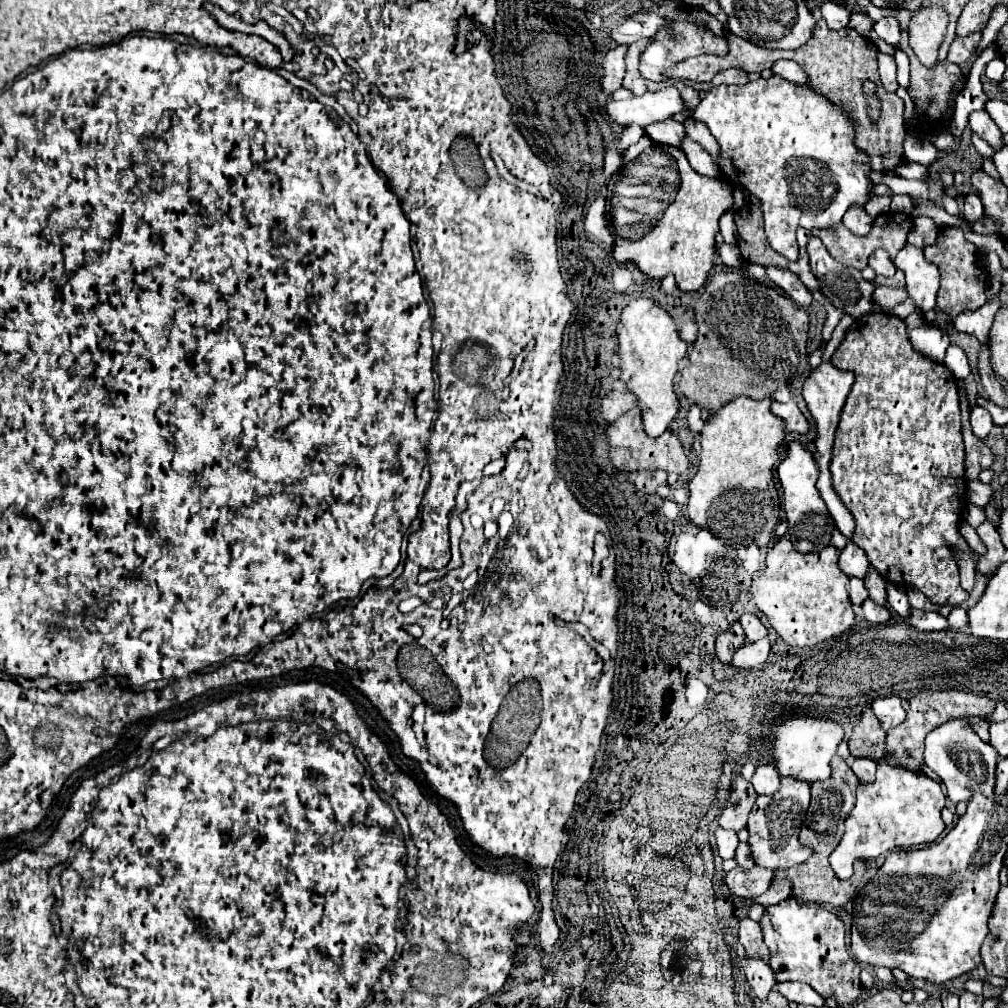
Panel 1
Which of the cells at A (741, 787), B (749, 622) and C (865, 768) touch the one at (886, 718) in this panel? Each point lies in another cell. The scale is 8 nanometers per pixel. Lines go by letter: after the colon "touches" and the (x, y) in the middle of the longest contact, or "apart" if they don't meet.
A: apart
B: apart
C: apart

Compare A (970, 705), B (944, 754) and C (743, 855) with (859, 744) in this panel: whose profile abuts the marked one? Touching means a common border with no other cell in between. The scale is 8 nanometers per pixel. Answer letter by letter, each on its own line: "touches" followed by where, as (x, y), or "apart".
A: touches (885, 746)
B: apart
C: apart

